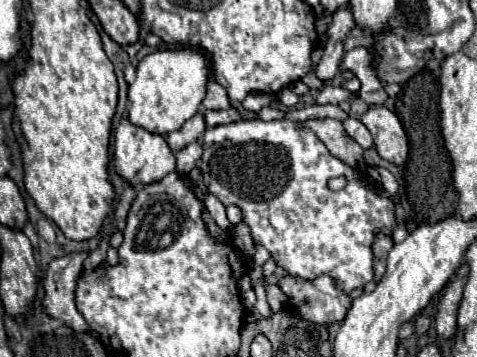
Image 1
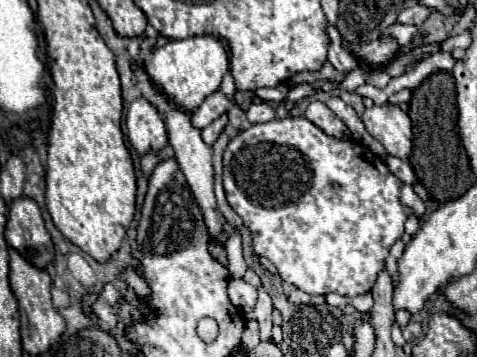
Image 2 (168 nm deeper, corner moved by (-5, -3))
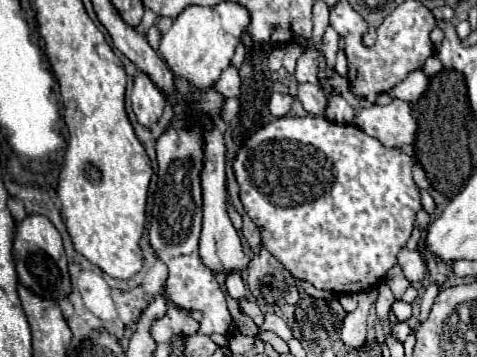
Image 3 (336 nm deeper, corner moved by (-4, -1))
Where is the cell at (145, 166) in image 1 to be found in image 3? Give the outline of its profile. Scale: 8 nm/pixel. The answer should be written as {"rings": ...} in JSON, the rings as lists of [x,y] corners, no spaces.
{"rings":[[[139,72],[131,90],[131,106],[137,122],[145,128],[153,128],[165,110],[165,96],[145,74]]]}

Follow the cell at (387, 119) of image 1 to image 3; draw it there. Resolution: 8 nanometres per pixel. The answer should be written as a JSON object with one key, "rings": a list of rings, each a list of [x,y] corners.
{"rings":[[[393,100],[387,106],[371,106],[371,108],[363,108],[357,116],[355,116],[355,126],[361,128],[365,134],[377,138],[383,146],[387,148],[403,148],[413,144],[415,140],[415,130],[417,130],[417,122],[411,116],[411,108],[407,102],[403,100]]]}

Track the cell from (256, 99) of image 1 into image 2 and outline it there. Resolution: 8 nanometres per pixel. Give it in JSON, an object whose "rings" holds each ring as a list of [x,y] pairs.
{"rings":[[[284,82],[284,84],[278,84],[274,88],[258,88],[256,96],[266,100],[266,102],[282,102],[288,96],[288,84]]]}

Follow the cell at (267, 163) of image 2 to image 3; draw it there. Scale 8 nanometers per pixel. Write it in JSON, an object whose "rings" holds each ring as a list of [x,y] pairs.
{"rings":[[[283,116],[283,118],[277,118],[269,124],[265,124],[263,128],[259,128],[237,150],[237,154],[233,158],[233,174],[235,174],[235,180],[241,188],[239,200],[245,208],[245,212],[247,212],[247,216],[261,230],[261,246],[267,252],[271,252],[293,278],[311,282],[317,290],[329,290],[329,292],[337,292],[337,294],[357,294],[357,292],[369,290],[369,288],[383,282],[387,270],[397,262],[399,250],[405,246],[405,242],[411,236],[415,214],[421,208],[419,188],[417,188],[417,184],[413,182],[413,176],[411,176],[411,166],[413,164],[415,164],[413,156],[407,156],[403,150],[397,150],[397,148],[395,150],[385,148],[379,140],[367,136],[357,126],[339,126],[339,124],[333,124],[333,122],[329,122],[327,118],[321,118],[321,116],[305,116],[305,118]]]}

